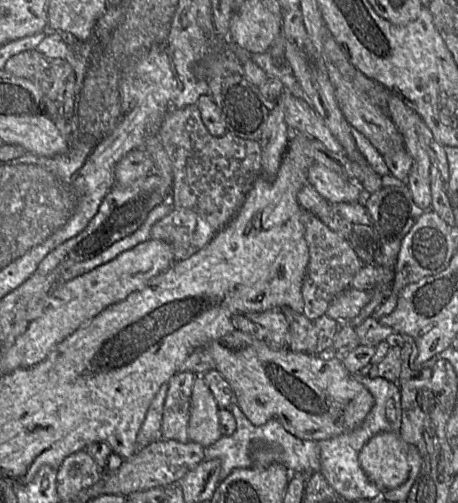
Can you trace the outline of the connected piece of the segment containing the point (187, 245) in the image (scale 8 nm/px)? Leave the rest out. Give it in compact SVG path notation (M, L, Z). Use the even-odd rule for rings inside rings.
M174 207L151 228L151 238L168 243L174 262L185 260L202 249L217 231L196 212Z

